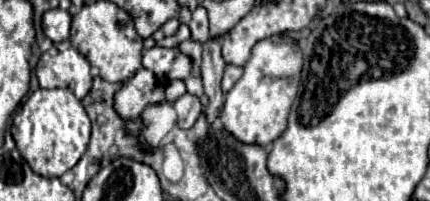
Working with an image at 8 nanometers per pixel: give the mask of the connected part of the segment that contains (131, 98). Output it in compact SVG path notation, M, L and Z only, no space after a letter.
M139 69L127 83L123 83L123 89L115 95L115 109L127 121L129 131L143 139L141 113L145 105L163 101L165 101L163 83L153 73L149 73L149 69Z

